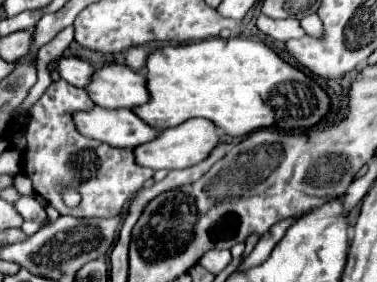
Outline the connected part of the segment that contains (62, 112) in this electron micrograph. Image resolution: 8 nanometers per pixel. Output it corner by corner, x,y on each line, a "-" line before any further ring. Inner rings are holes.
59,78
53,82
45,94
33,104
29,112
29,122
27,122
27,148
23,152
23,172
25,176
33,182
33,190
43,196
59,214
69,214
75,218
113,218
121,214
121,208
125,202
139,190
143,184
153,176
151,168
143,168
135,164
135,154
129,148
113,148
97,140
89,140
81,136
73,124
73,112
79,110
91,110
95,104
89,98
87,90
71,86
67,80
-
67,186
73,186
81,194
81,202
77,208
67,208
61,200
61,190

